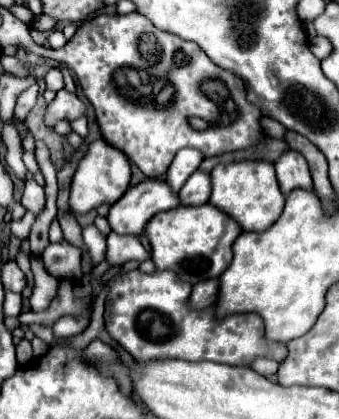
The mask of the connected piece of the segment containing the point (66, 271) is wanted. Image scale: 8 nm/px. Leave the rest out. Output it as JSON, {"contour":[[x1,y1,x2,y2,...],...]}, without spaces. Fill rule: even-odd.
{"contour":[[68,240,48,244,48,248,42,254,42,260,46,264,46,270,56,278,80,280,84,276,82,264,80,264,82,250,70,244]]}

